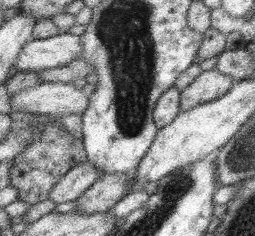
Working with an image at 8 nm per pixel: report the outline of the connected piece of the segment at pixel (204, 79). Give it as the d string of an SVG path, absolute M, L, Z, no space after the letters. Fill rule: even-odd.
M215 68L201 71L190 84L186 85L186 88L179 91L180 112L220 98L228 92L232 83L232 80L220 74Z

